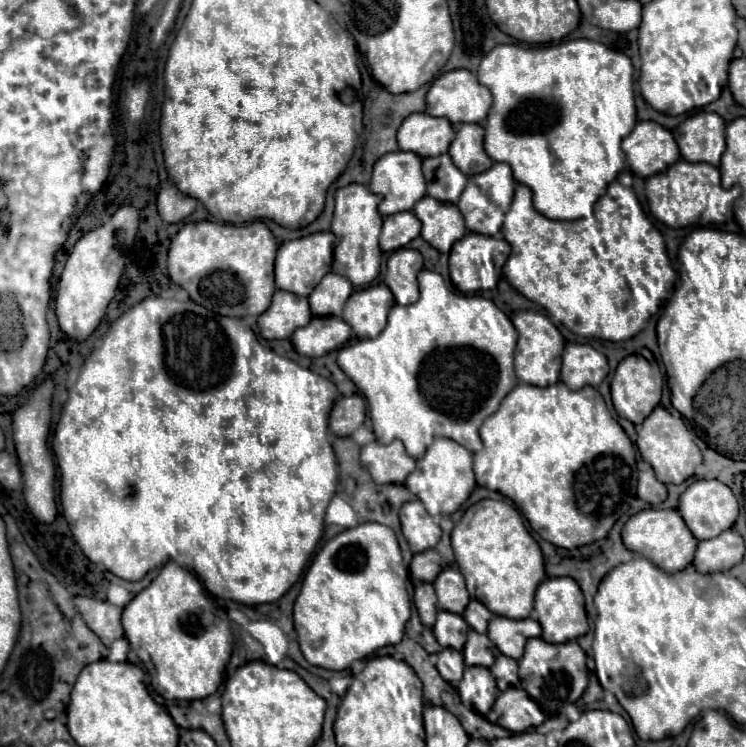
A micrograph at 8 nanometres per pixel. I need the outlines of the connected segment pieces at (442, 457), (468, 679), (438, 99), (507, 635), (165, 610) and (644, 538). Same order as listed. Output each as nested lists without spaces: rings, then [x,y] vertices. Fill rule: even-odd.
[[[436,437],[422,459],[418,459],[416,469],[408,475],[406,487],[426,505],[430,515],[450,515],[454,513],[476,487],[472,471],[472,453],[452,439]]]
[[[466,667],[466,675],[458,683],[458,693],[468,709],[486,715],[494,705],[498,689],[492,673],[486,667]]]
[[[454,69],[448,73],[442,73],[434,83],[430,85],[426,93],[426,113],[434,117],[446,117],[450,123],[484,123],[488,109],[492,103],[490,91],[482,87],[476,79],[476,75],[468,69]]]
[[[494,615],[494,619],[490,619],[490,627],[488,627],[490,641],[500,649],[500,653],[504,653],[506,657],[512,657],[512,659],[520,659],[526,641],[532,637],[540,637],[540,633],[542,633],[542,627],[532,617],[508,619],[508,617]]]
[[[168,561],[160,569],[156,579],[124,607],[122,613],[124,637],[128,639],[130,647],[136,651],[148,673],[152,675],[154,687],[164,699],[186,699],[186,701],[204,699],[218,689],[224,667],[232,653],[232,631],[228,617],[216,613],[218,613],[216,605],[204,591],[198,577],[174,561]]]
[[[644,509],[632,515],[622,529],[622,541],[630,551],[654,561],[666,573],[686,569],[692,563],[698,545],[698,539],[690,535],[690,529],[682,523],[682,515],[678,515],[676,509]]]

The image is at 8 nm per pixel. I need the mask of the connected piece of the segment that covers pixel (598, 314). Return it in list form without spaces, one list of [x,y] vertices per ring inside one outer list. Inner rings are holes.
[[[618,181],[610,183],[604,197],[598,199],[598,217],[576,221],[554,221],[540,215],[532,205],[532,191],[526,185],[518,185],[512,207],[506,213],[502,235],[512,247],[504,265],[508,283],[524,297],[540,303],[554,323],[566,325],[582,337],[604,341],[626,341],[634,337],[661,307],[670,287],[674,287],[676,273],[670,267],[662,234],[652,225],[634,191]]]

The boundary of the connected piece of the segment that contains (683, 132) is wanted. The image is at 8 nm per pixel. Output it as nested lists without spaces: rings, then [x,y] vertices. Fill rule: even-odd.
[[[700,111],[682,121],[672,133],[686,161],[704,161],[718,167],[726,147],[724,127],[720,115]]]

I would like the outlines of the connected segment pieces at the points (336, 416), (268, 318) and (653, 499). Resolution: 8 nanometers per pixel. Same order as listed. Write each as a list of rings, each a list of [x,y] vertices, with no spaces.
[[[360,395],[340,397],[330,413],[330,431],[340,437],[352,435],[362,423],[366,415],[366,405]]]
[[[278,289],[272,305],[258,317],[258,327],[264,339],[288,339],[298,327],[306,327],[310,319],[312,311],[306,297]]]
[[[652,469],[640,471],[640,475],[638,475],[638,497],[652,505],[660,505],[668,497],[666,485],[656,479]]]

